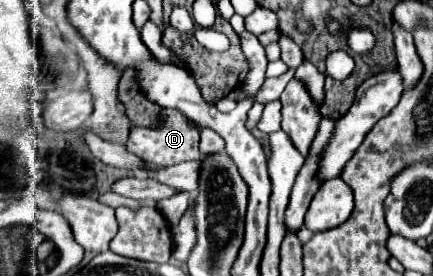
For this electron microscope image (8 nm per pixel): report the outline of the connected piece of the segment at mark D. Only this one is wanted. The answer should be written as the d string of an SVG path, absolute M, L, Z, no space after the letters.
M162 110L160 124L156 128L132 126L126 148L146 162L160 164L160 166L172 166L172 164L180 164L188 160L198 160L200 158L198 142L200 142L200 130L190 118L186 118L180 110Z

